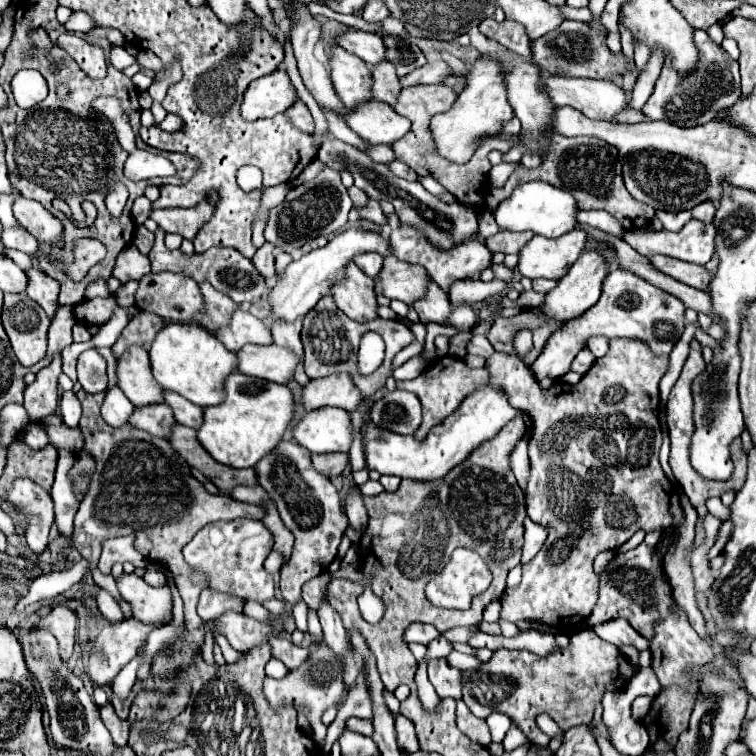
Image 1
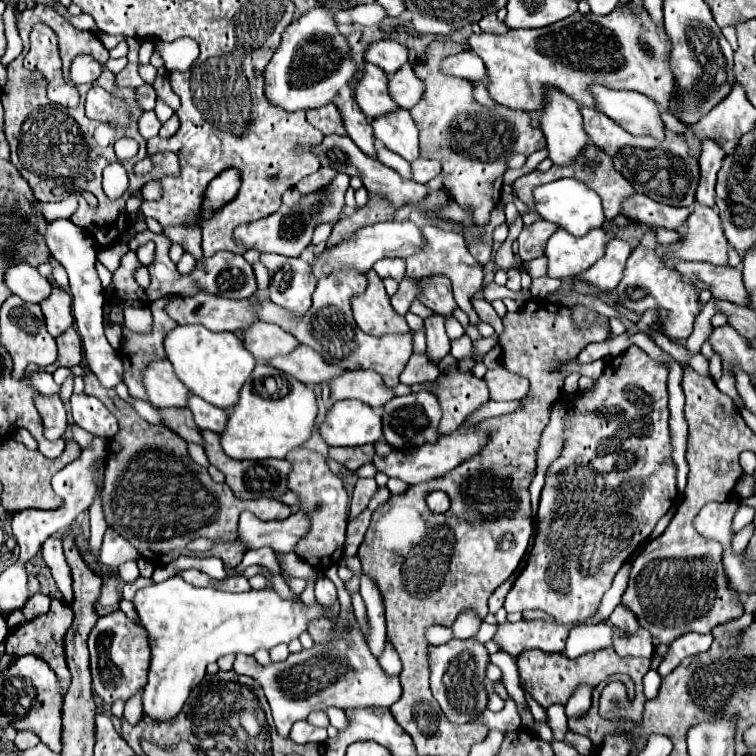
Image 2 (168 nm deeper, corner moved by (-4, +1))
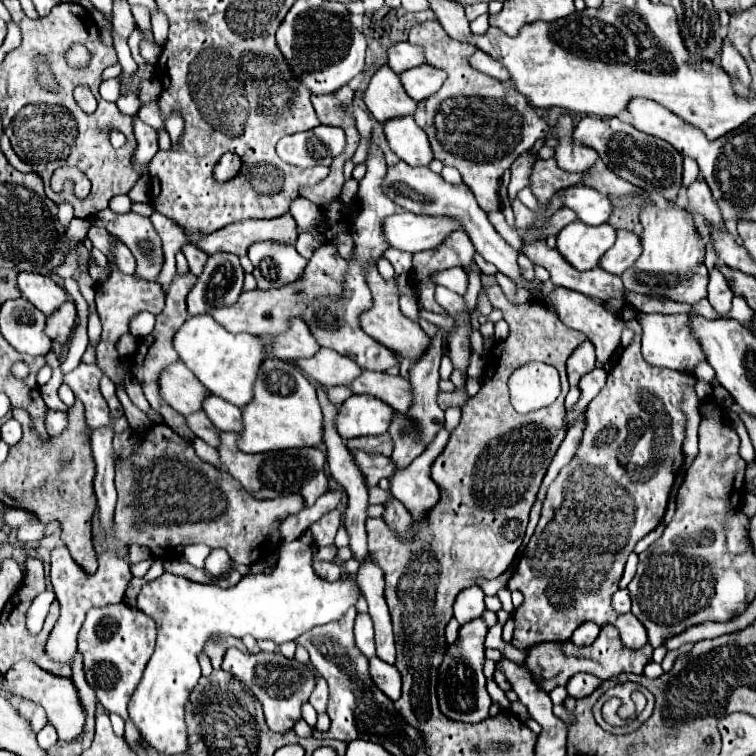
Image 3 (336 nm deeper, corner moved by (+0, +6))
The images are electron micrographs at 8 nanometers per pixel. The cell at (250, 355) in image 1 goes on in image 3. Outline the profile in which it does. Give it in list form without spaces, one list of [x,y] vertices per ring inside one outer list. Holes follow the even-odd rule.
[[[320,348],[318,354],[310,358],[298,358],[294,360],[296,368],[300,368],[308,378],[320,382],[322,386],[338,386],[338,384],[350,384],[358,374],[362,374],[362,368],[356,362],[350,362],[350,358],[330,350]]]

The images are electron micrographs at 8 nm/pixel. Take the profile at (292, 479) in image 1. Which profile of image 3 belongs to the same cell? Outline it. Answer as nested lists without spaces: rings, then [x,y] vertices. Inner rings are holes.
[[[334,508],[332,512],[324,514],[318,522],[314,522],[310,526],[310,532],[312,532],[312,538],[314,538],[314,546],[318,546],[318,548],[332,546],[336,530],[340,528],[340,524],[342,524],[342,512],[338,508]]]

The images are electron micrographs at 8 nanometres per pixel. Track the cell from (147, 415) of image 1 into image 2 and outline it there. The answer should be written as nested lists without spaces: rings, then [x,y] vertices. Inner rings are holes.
[[[160,409],[158,411],[162,417],[162,423],[172,429],[174,433],[178,433],[184,441],[194,441],[198,445],[202,445],[202,433],[198,429],[198,425],[194,423],[194,417],[190,415],[190,409]]]

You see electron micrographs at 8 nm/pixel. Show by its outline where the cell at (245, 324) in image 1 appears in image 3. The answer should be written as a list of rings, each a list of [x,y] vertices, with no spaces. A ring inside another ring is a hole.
[[[292,318],[290,326],[284,332],[270,338],[270,354],[280,360],[306,358],[310,354],[316,354],[318,348],[320,346],[314,342],[314,336],[302,318]]]

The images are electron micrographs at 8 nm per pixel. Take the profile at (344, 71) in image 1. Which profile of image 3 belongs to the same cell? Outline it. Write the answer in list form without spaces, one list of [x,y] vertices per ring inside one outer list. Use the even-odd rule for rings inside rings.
[[[380,66],[364,92],[364,104],[378,122],[386,122],[396,116],[410,116],[416,110],[416,102],[402,90],[398,74],[390,66]]]

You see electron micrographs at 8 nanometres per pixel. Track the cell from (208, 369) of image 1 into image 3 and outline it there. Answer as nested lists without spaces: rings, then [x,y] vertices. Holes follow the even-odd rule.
[[[208,314],[190,316],[184,322],[184,326],[174,336],[174,350],[210,394],[220,396],[240,408],[250,402],[258,366],[266,356],[264,342],[258,336],[232,334],[224,326],[214,322],[214,318],[210,318]]]

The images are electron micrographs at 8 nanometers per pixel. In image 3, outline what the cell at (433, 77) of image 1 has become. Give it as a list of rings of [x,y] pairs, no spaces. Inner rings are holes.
[[[476,50],[470,58],[468,58],[468,64],[474,66],[478,72],[486,74],[486,76],[492,76],[496,80],[502,80],[502,82],[510,82],[506,70],[500,66],[500,62],[496,62],[494,58],[490,58],[486,52],[482,50]]]

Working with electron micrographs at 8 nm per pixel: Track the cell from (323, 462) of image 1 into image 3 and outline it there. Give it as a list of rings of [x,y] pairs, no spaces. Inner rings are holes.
[[[388,434],[352,438],[352,440],[346,440],[346,448],[350,452],[364,450],[366,454],[384,454],[384,456],[390,456],[392,454],[392,442],[390,442],[390,436]]]

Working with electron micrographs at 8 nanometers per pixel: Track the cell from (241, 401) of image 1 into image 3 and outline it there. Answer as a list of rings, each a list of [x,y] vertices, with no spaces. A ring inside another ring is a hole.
[[[264,358],[254,384],[254,398],[242,408],[242,424],[238,438],[238,448],[242,452],[254,454],[318,446],[322,438],[322,410],[316,388],[292,362]]]

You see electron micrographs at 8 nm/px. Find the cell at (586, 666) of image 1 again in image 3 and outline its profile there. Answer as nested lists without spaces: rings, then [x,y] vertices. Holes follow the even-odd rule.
[[[608,624],[608,626],[602,628],[596,642],[590,644],[590,646],[578,648],[572,642],[542,642],[542,644],[536,644],[526,652],[524,666],[530,670],[538,688],[544,690],[544,692],[550,692],[556,686],[566,686],[566,682],[578,672],[588,672],[588,674],[594,674],[602,680],[608,680],[608,678],[618,676],[622,672],[642,674],[644,666],[650,660],[652,660],[652,646],[650,644],[642,646],[640,650],[630,650],[630,648],[622,646],[622,640],[618,638],[618,630]]]

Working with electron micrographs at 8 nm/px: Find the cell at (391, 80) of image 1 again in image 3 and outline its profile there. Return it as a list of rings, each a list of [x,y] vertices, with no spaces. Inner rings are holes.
[[[420,64],[420,66],[410,68],[400,74],[400,82],[402,82],[406,94],[410,98],[414,98],[416,102],[432,96],[442,86],[444,80],[446,80],[446,72],[436,70],[428,64]]]

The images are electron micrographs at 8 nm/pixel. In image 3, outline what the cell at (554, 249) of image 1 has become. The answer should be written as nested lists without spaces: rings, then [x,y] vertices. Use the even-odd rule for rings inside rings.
[[[572,222],[564,226],[556,236],[558,252],[576,270],[590,270],[598,266],[602,254],[616,242],[616,230],[610,224],[586,226]]]

